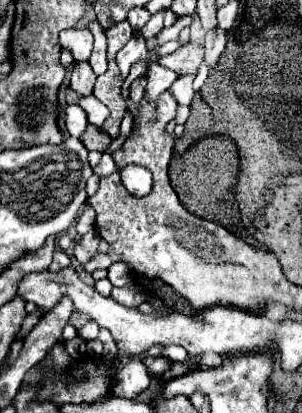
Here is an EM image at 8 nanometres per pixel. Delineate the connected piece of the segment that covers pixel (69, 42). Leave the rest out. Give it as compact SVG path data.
M67 29L59 33L59 43L67 47L75 61L87 61L93 51L93 35L89 29Z

